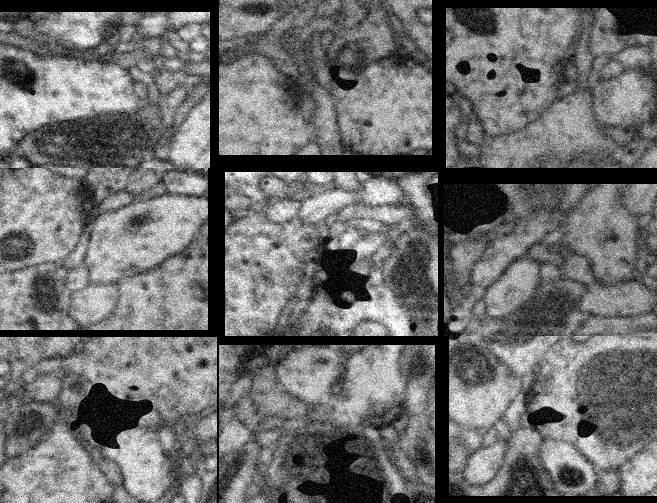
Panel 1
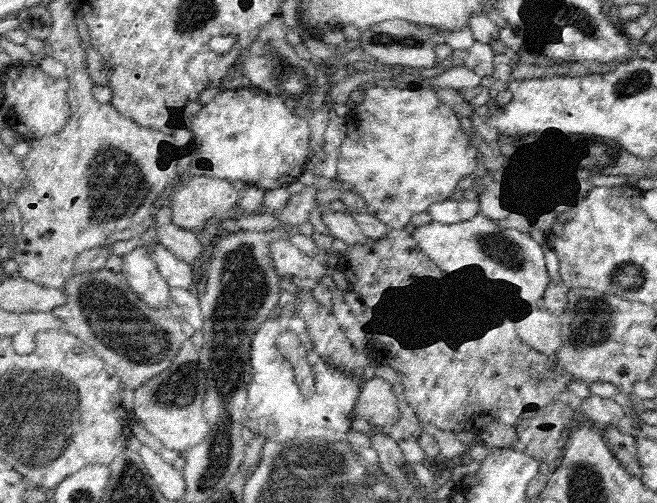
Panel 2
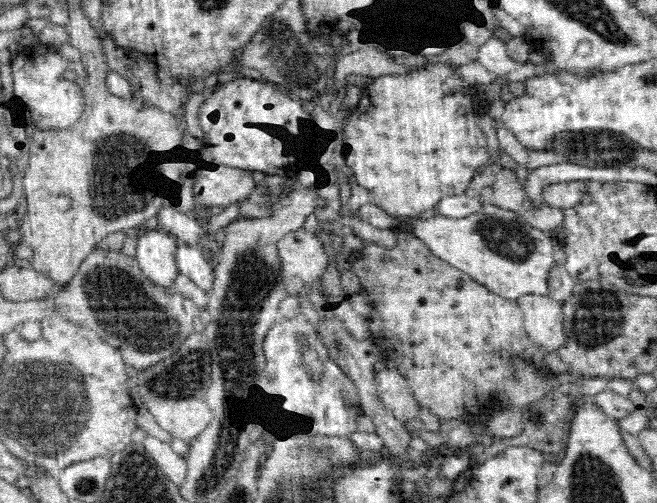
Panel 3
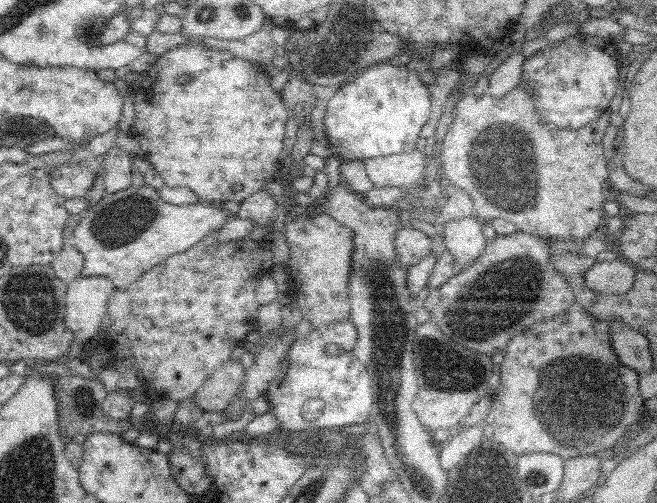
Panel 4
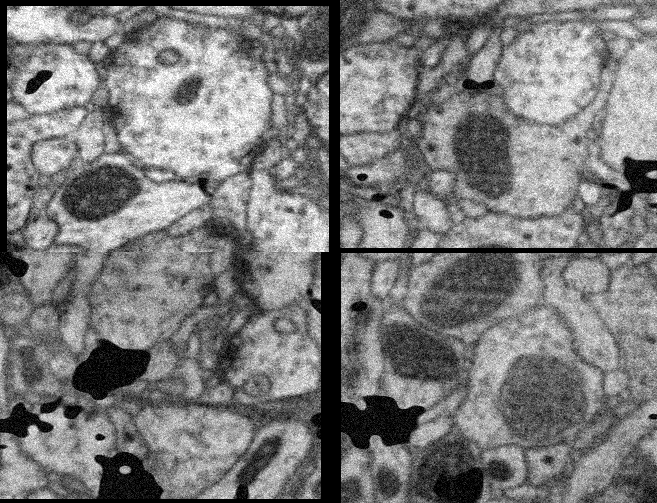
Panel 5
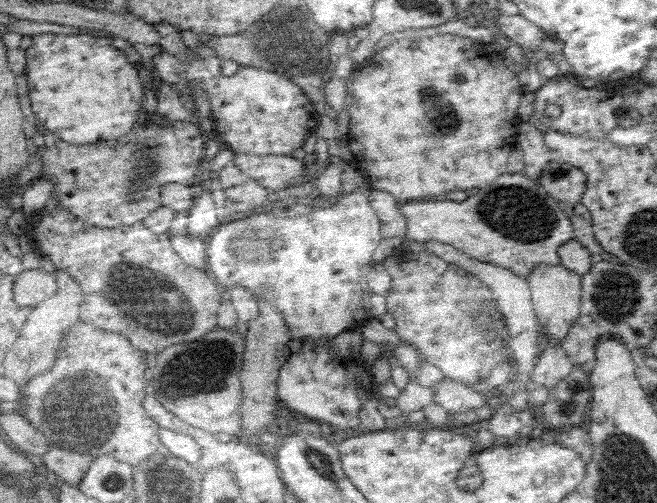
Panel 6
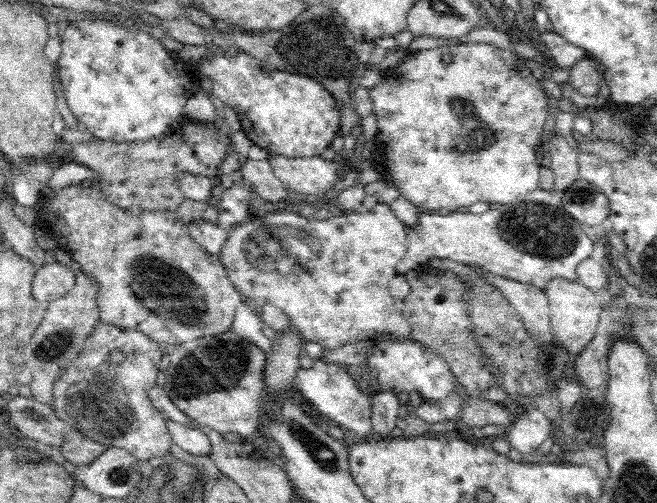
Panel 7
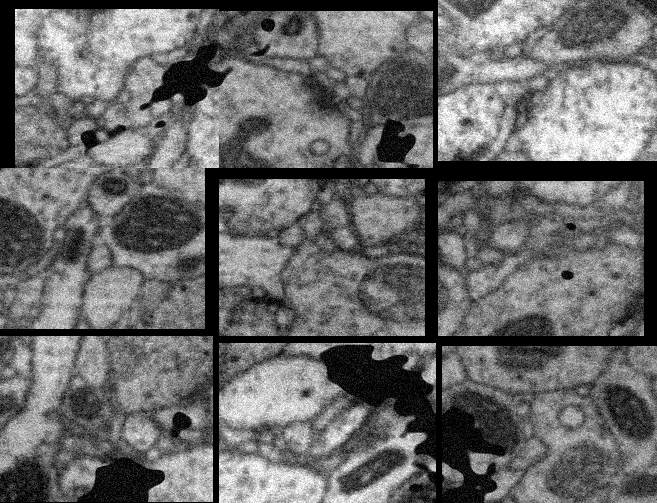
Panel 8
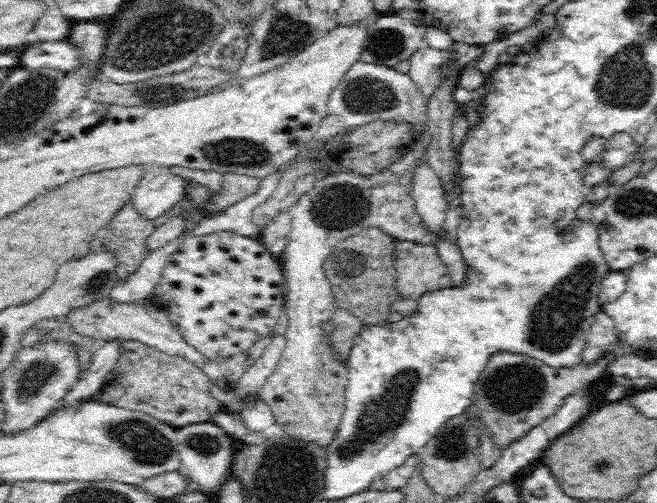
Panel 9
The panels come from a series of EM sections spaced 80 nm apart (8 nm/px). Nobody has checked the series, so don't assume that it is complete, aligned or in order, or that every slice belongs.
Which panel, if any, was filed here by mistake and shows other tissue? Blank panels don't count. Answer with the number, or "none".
9

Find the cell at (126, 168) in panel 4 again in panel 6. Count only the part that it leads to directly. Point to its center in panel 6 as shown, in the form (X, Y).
(536, 153)

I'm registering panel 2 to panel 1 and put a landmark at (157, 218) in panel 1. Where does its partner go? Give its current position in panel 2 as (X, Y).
(482, 246)

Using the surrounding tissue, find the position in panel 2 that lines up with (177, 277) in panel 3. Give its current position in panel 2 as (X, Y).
(167, 287)

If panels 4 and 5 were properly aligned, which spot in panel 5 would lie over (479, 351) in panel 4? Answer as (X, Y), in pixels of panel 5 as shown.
(448, 341)

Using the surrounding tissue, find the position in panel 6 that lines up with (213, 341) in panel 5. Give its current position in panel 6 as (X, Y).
(387, 369)

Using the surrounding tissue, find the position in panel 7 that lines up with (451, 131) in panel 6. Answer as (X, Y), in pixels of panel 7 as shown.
(482, 145)

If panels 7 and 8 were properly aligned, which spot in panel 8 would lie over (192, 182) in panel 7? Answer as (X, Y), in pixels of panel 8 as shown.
(501, 238)

